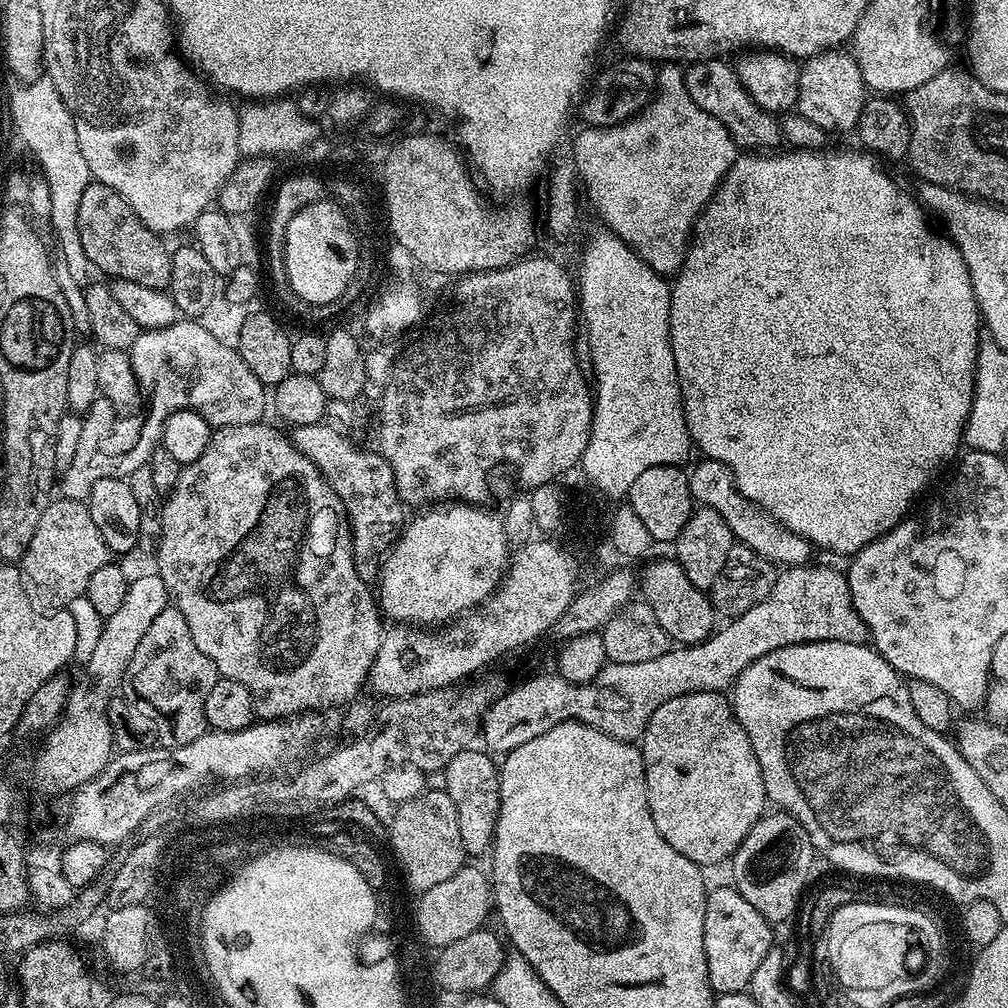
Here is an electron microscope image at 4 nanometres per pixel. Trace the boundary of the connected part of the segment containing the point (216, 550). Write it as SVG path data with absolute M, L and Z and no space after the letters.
M255 422L248 425L224 425L221 428L215 429L210 438L210 442L206 446L206 450L202 450L202 458L198 458L194 462L190 462L181 467L178 486L173 492L167 493L160 510L160 517L162 518L162 538L160 539L160 545L156 547L154 553L154 559L156 559L155 571L162 578L171 603L180 611L182 618L186 618L186 626L190 626L190 634L194 638L194 643L198 645L198 650L202 650L202 654L206 654L206 658L210 658L210 662L214 662L217 673L223 679L242 682L242 686L246 686L246 690L250 690L250 694L254 698L256 715L261 721L288 720L293 716L303 716L320 710L316 708L337 708L337 710L340 710L351 704L353 700L361 695L360 687L363 684L365 687L369 683L372 667L374 666L374 658L378 654L378 646L382 646L382 638L386 631L386 624L382 619L377 597L374 595L373 589L372 592L368 589L371 587L358 574L358 570L354 566L354 558L352 557L352 531L348 529L348 518L343 513L344 507L338 498L338 494L334 494L330 482L326 482L326 478L320 473L318 466L314 466L314 462L310 462L310 458L306 454L302 454L302 450L295 448L292 445L291 439L285 433L283 436L278 429L271 428L270 425L264 423Z

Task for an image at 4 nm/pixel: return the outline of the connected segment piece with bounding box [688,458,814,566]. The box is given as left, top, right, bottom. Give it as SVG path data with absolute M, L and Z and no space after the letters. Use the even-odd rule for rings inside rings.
M700 458L700 461L688 472L688 485L692 499L697 505L718 510L718 514L726 518L726 526L730 526L733 537L743 547L754 550L765 560L771 560L773 565L807 564L813 559L813 545L788 528L783 528L773 516L769 516L757 504L744 497L736 488L732 472L725 464L717 460Z

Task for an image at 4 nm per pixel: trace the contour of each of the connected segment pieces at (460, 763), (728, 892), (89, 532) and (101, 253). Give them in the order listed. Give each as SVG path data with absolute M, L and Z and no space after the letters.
M469 746L455 754L443 768L443 791L448 793L454 810L458 810L458 831L462 833L462 846L469 857L489 851L496 835L496 819L500 809L500 770L497 761L487 751L479 752Z
M735 887L712 888L706 902L706 922L704 923L704 949L706 950L706 970L713 993L744 992L758 962L774 946L773 925Z
M56 498L46 506L42 522L38 522L38 530L34 530L30 546L26 546L22 572L29 581L32 579L40 584L42 591L48 592L49 598L56 603L53 605L67 606L74 598L87 593L92 575L108 563L108 547L102 542L102 534L98 534L98 526L94 526L94 518L90 518L87 503Z
M90 182L86 190L82 190L82 202L78 206L78 234L82 238L86 258L90 258L105 277L167 289L172 261L169 245L164 245L160 241L163 239L149 230L110 186Z

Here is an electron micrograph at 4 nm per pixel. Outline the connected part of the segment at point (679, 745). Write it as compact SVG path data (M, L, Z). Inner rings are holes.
M695 692L664 700L662 706L658 706L654 710L654 714L646 726L642 737L642 751L646 790L648 791L648 809L654 818L654 826L658 826L658 834L662 834L662 838L666 838L666 842L670 842L670 846L674 846L674 850L678 850L678 854L686 854L686 858L690 858L690 862L701 866L720 864L723 860L725 863L736 853L737 846L744 841L746 834L754 826L754 822L758 822L766 812L762 770L758 766L758 758L754 754L754 746L750 746L750 738L746 734L746 730L736 720L736 715L732 712L729 697L720 692Z

